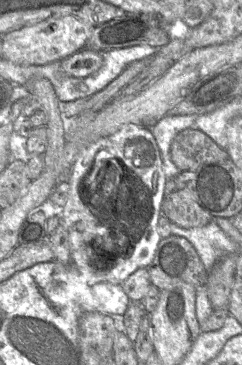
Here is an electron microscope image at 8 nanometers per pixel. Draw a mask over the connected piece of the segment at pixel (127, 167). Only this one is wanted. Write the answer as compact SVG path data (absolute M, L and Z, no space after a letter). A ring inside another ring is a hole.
M128 124L115 133L100 137L84 146L67 174L70 189L60 216L60 226L65 227L68 231L68 265L77 268L89 283L109 282L113 284L122 284L136 270L147 268L162 239L158 232L158 220L161 216L167 180L163 170L161 153L151 128ZM109 228L118 231L118 236L114 237L114 240L109 233ZM117 254L125 254L133 259L122 259L110 265L113 261L112 257Z

